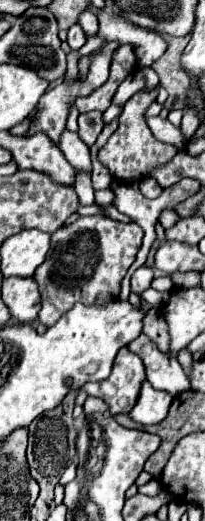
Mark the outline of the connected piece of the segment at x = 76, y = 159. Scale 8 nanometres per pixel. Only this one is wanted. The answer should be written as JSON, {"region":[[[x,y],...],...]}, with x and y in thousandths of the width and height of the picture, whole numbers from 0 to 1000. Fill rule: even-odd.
{"region":[[[312,250],[293,265],[293,288],[312,292],[322,307],[371,322],[420,334],[449,334],[449,303],[439,303],[439,284],[390,269],[390,261],[351,250]]]}

